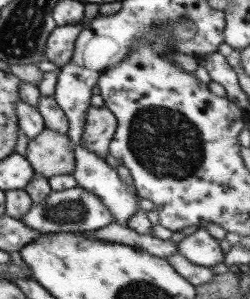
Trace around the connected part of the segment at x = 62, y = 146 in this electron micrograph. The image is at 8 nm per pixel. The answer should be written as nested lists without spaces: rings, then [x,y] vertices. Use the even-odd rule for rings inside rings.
[[[45,127],[28,142],[26,160],[35,174],[49,179],[58,174],[72,173],[76,168],[73,141],[66,133]]]

